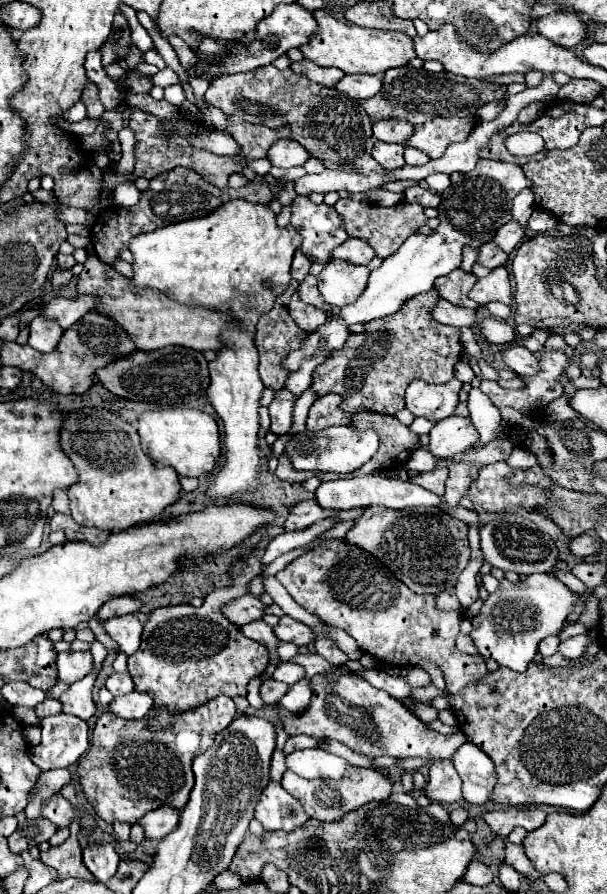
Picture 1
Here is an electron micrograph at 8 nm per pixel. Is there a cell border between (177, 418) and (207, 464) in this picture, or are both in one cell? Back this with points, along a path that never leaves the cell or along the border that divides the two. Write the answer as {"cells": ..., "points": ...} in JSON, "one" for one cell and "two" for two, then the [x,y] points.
{"cells":"one","points":[[189,440]]}

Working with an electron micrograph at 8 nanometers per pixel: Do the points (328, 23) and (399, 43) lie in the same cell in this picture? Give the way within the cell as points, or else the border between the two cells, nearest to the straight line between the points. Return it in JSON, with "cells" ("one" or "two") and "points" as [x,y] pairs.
{"cells":"one","points":[[362,43]]}

